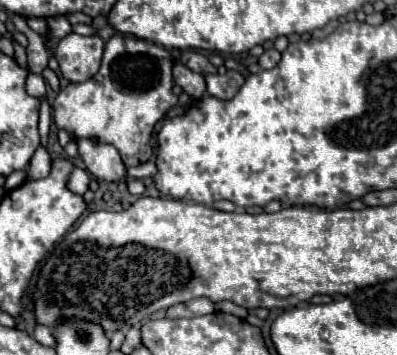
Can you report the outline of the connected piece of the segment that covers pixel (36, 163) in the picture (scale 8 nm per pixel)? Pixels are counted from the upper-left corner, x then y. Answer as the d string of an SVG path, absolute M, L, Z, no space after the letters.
M40 145L39 150L33 154L29 161L27 179L45 178L47 174L51 174L51 168L53 168L53 160L51 160L49 152Z

